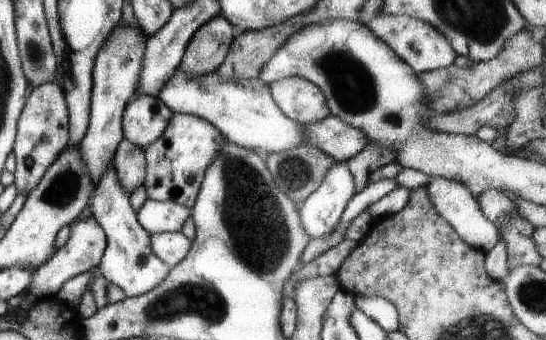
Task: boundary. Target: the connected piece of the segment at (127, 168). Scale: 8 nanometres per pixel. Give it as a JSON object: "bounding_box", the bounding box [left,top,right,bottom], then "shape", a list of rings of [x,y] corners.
{"bounding_box":[114,139,146,193],"shape":[[[122,139],[114,155],[114,169],[120,187],[134,193],[138,187],[142,187],[146,177],[145,149],[132,145],[128,139]]]}

